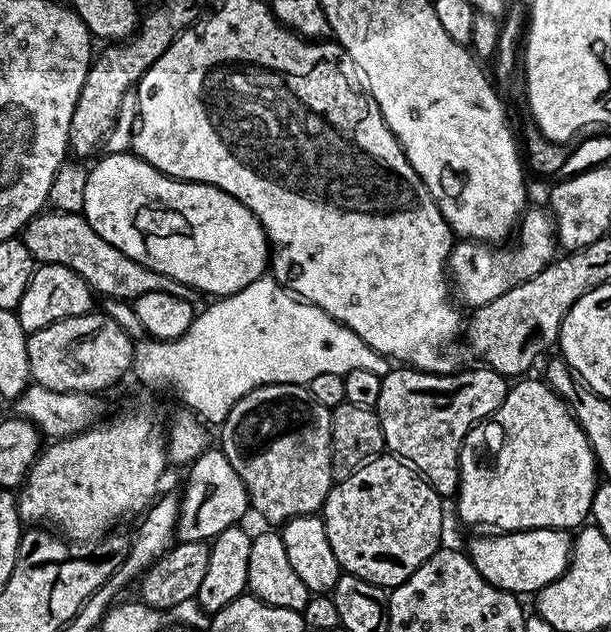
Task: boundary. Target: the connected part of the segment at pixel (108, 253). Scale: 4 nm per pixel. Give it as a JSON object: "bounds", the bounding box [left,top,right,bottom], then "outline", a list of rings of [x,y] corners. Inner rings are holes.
{"bounds":[22,211,194,302],"outline":[[[41,211],[24,227],[22,241],[37,263],[58,263],[78,272],[87,281],[88,286],[99,295],[102,293],[110,298],[133,302],[147,292],[168,292],[170,296],[178,296],[178,300],[189,300],[194,294],[192,287],[182,284],[182,280],[174,280],[160,272],[154,272],[153,269],[138,264],[136,260],[118,251],[118,248],[107,243],[94,228],[91,228],[81,213]]]}

